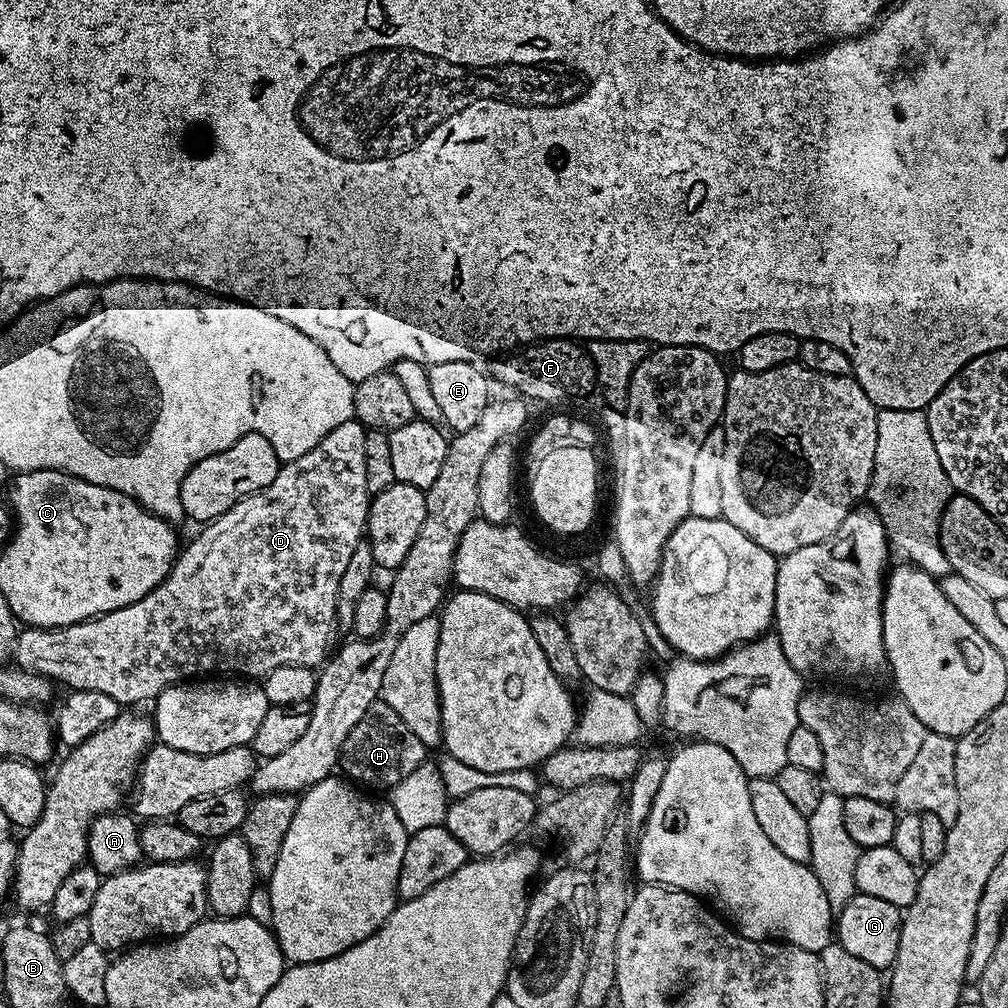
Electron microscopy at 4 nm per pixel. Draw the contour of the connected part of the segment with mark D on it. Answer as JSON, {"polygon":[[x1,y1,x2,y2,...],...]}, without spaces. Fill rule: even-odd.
{"polygon":[[353,418,342,422,342,426,330,430,330,434,326,434,326,438,322,438,322,442,314,446,314,450,302,454,302,458,281,463,278,474,274,482,270,482,270,486,242,498,217,520,207,521,201,527,204,529,185,548,183,545,179,549,176,561,168,571,168,577,157,588,150,590,150,594,138,598,138,602,65,628,25,627,16,638,15,667,24,672,44,676,57,685,69,684,67,686,69,689,78,692,98,690,98,694,106,694,122,706,136,706,132,704,140,704,143,700,155,701,156,697,171,688,173,684,191,681,191,676,204,676,207,672,233,672,236,675,233,677,236,678,263,678,270,674,270,670,278,670,278,666,306,666,319,669,330,655,330,649,333,647,332,635,338,632,336,622,338,582,342,582,342,574,350,563,358,542,365,539,369,503,370,497,366,490,366,429,359,420]]}

